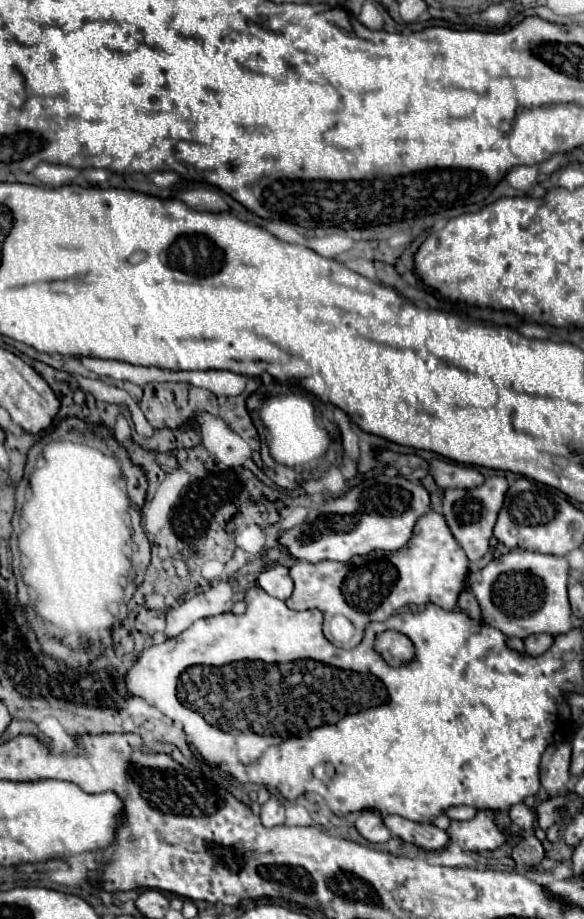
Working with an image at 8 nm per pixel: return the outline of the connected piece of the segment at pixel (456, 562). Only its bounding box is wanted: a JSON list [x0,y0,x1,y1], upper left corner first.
[287,509,469,649]

